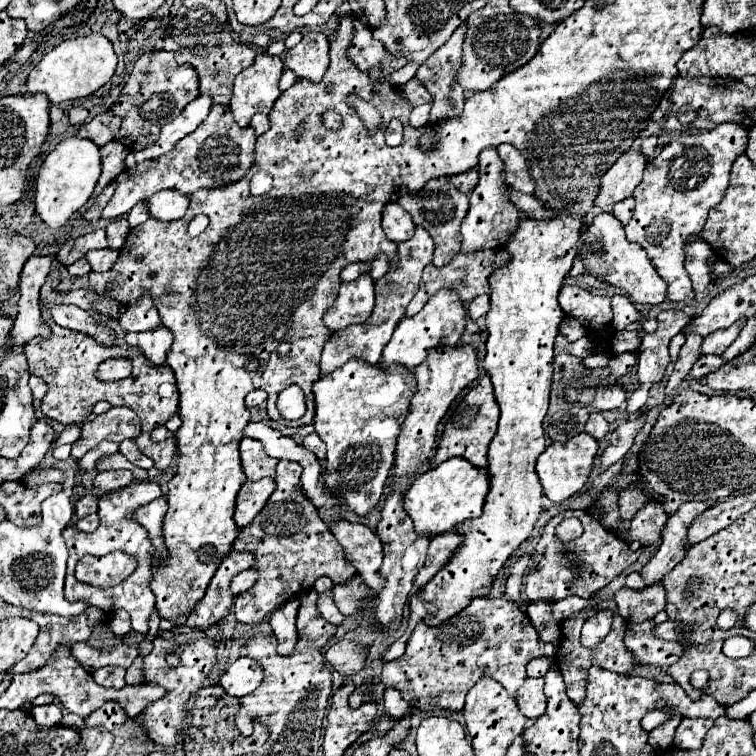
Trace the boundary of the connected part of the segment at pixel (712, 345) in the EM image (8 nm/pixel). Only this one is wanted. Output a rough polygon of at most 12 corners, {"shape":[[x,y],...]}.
{"shape":[[745,320],[703,338],[701,354],[723,354]]}

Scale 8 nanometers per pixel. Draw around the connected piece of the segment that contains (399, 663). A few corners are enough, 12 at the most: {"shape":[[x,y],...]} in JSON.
{"shape":[[515,602],[420,622],[381,684],[461,710],[483,674],[517,698],[539,636]]}

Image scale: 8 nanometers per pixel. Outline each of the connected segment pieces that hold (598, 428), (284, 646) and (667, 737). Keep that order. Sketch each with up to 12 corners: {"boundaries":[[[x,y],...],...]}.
{"boundaries":[[[591,412],[585,432],[601,440],[609,422],[601,412]],[[287,600],[269,620],[277,652],[289,656],[299,642],[299,600]],[[681,716],[649,732],[653,748],[669,748]]]}

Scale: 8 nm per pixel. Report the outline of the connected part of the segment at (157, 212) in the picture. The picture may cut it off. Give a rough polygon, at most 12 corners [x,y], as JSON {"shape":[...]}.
{"shape":[[157,192],[147,200],[157,220],[183,218],[189,206],[185,194]]}

